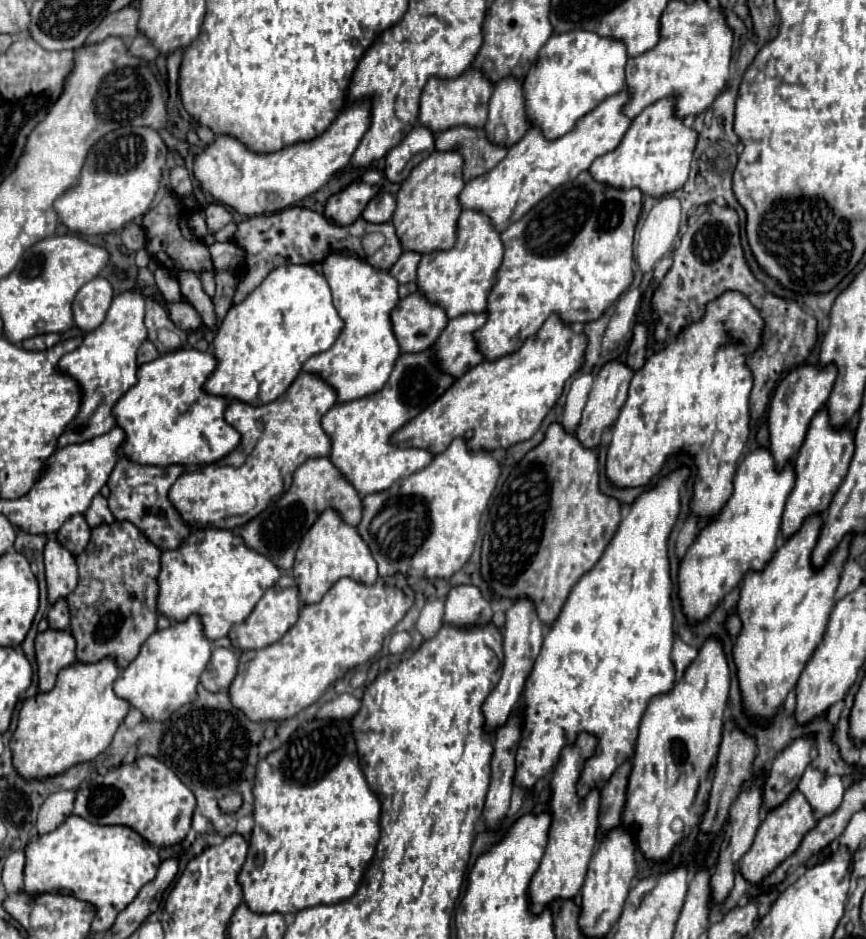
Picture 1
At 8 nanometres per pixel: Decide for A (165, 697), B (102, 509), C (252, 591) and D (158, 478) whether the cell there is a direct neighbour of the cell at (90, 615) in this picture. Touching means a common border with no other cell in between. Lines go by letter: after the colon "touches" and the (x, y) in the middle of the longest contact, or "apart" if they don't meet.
A: touches (139, 649)
B: touches (103, 523)
C: touches (158, 583)
D: touches (141, 532)

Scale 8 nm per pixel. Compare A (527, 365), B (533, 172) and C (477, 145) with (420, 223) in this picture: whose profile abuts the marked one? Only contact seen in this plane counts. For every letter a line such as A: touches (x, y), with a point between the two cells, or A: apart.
A: apart
B: touches (459, 195)
C: touches (461, 156)

